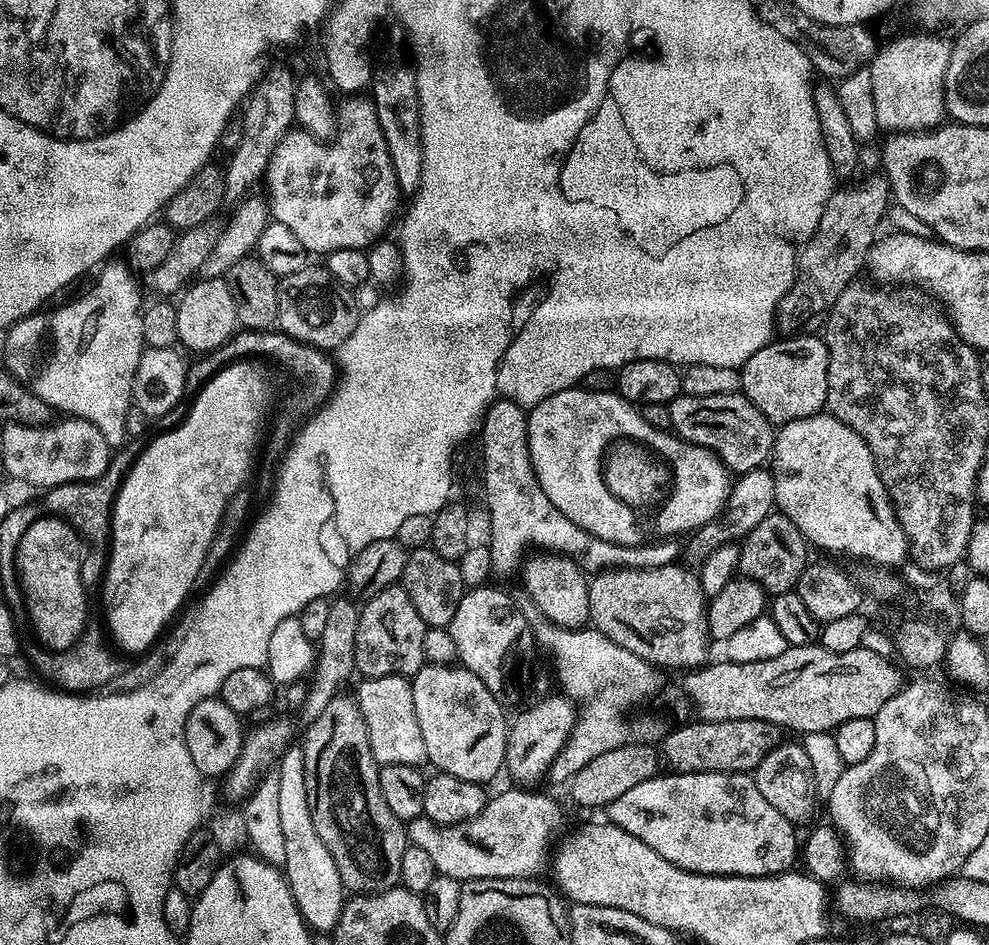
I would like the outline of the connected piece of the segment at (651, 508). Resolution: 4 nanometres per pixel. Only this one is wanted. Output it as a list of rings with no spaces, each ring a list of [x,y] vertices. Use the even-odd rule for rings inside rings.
[[[577,386],[574,388],[567,388],[562,390],[558,394],[554,394],[550,398],[546,398],[542,402],[531,405],[530,411],[527,413],[528,418],[528,453],[532,459],[532,465],[536,471],[536,477],[538,482],[542,486],[542,490],[546,490],[546,498],[550,498],[550,502],[554,502],[554,506],[558,506],[558,510],[562,510],[562,514],[566,514],[566,518],[570,518],[570,522],[578,522],[578,526],[582,526],[584,530],[590,530],[592,534],[598,538],[606,538],[608,542],[618,542],[619,544],[645,544],[651,540],[660,540],[663,538],[674,538],[680,533],[678,532],[688,532],[691,533],[697,529],[700,529],[703,524],[713,523],[723,513],[724,503],[728,500],[728,490],[730,487],[730,473],[727,468],[725,468],[722,461],[719,460],[716,455],[714,455],[710,450],[706,450],[702,446],[690,443],[689,440],[681,440],[679,436],[673,434],[671,431],[664,431],[662,429],[655,429],[654,426],[650,426],[646,419],[642,418],[642,414],[633,405],[629,404],[628,401],[623,400],[615,391],[610,392],[591,392],[586,390],[583,386]],[[580,410],[604,410],[604,414],[586,414],[586,422],[588,426],[596,426],[596,430],[602,432],[602,436],[598,438],[592,438],[592,436],[586,436],[588,442],[594,442],[594,454],[598,452],[598,446],[604,448],[604,444],[614,438],[614,436],[620,436],[624,432],[628,432],[628,438],[620,444],[620,446],[610,446],[598,460],[598,468],[600,468],[600,480],[602,480],[602,486],[606,490],[606,494],[616,500],[616,512],[594,512],[594,506],[578,506],[578,442],[576,440],[584,440],[580,438],[580,424],[582,424],[582,414]],[[612,422],[622,422],[618,424],[616,428],[610,430],[610,424]]]

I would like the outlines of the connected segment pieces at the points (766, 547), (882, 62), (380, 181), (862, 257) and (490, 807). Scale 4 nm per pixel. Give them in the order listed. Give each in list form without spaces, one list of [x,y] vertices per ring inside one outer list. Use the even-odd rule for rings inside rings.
[[[773,510],[769,516],[762,518],[762,522],[758,522],[758,526],[754,526],[754,530],[750,530],[748,536],[743,537],[739,571],[749,579],[759,581],[772,596],[777,596],[795,589],[810,563],[808,552],[810,545],[798,526],[783,512]]]
[[[931,31],[912,32],[909,36],[900,36],[888,45],[881,47],[870,61],[870,82],[874,82],[874,110],[878,114],[880,128],[892,130],[927,130],[937,127],[945,119],[944,79],[946,66],[950,66],[950,54],[953,41],[943,40],[940,36],[931,36]]]
[[[368,98],[349,100],[352,101],[344,109],[339,109],[339,128],[332,143],[320,143],[303,130],[290,130],[282,138],[282,142],[278,142],[268,163],[266,198],[271,219],[287,226],[302,241],[302,246],[306,246],[309,254],[371,248],[385,235],[384,227],[391,222],[392,215],[396,212],[396,203],[402,199],[375,106]]]
[[[883,174],[868,176],[849,188],[840,186],[833,191],[818,222],[818,230],[799,251],[796,281],[776,312],[776,325],[781,333],[803,333],[807,329],[804,327],[811,320],[819,321],[838,302],[838,294],[861,275],[860,267],[863,269],[868,263],[872,245],[881,231],[880,223],[888,212],[888,200],[890,204],[892,199],[892,188]]]
[[[513,786],[505,792],[493,795],[487,806],[474,818],[457,824],[435,824],[431,818],[422,815],[407,821],[406,831],[411,844],[419,846],[434,861],[437,873],[461,882],[466,880],[523,880],[536,878],[548,864],[548,851],[552,839],[564,824],[564,812],[556,800],[544,792],[527,792],[524,786]]]

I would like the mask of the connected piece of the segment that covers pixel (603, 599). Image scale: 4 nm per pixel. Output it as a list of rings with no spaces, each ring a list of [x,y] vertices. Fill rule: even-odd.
[[[682,565],[609,568],[595,573],[588,582],[591,627],[651,666],[662,664],[683,670],[701,667],[709,659],[706,597],[699,575]]]

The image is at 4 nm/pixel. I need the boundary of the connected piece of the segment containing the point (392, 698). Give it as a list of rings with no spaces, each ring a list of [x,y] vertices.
[[[383,676],[359,681],[358,703],[370,738],[370,750],[376,763],[423,765],[427,761],[426,742],[422,742],[422,730],[418,727],[418,714],[414,714],[412,682],[407,676]]]

